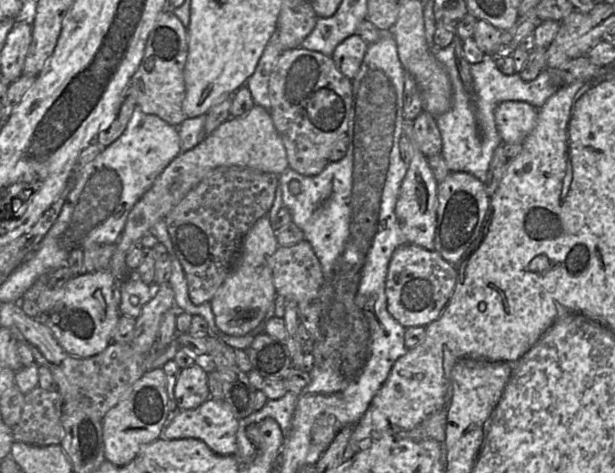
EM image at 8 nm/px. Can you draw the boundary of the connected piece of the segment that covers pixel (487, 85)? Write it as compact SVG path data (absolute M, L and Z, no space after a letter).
M456 37L448 47L433 47L434 54L448 74L452 86L450 109L435 119L442 137L441 155L451 172L466 172L484 183L494 150L503 143L495 123L495 110L498 105L505 101L520 101L539 109L561 87L551 83L547 69L535 80L525 82L519 73L503 74L498 69L495 59L485 55L483 61L470 65L474 80L474 94L470 94L462 84L456 65L455 46L458 41L459 38Z

